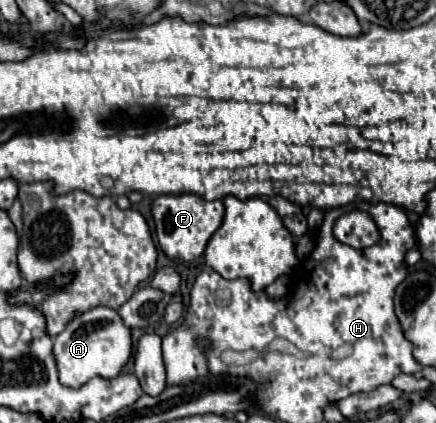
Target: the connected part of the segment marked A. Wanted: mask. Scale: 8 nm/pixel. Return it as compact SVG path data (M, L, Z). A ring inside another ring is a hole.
M98 306L78 316L78 320L72 320L66 330L56 336L54 356L60 372L60 382L68 388L80 388L94 376L112 380L132 358L132 332L116 310Z

